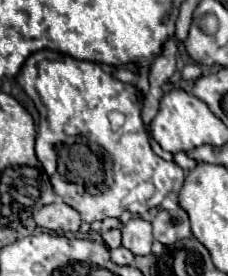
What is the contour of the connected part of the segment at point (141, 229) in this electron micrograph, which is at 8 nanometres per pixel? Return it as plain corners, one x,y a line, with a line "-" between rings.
131,218
123,228
123,246
131,250
135,256
149,256
153,248
153,232
151,222
145,222
141,218

